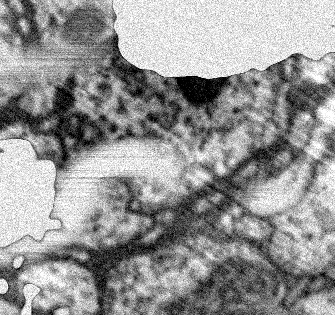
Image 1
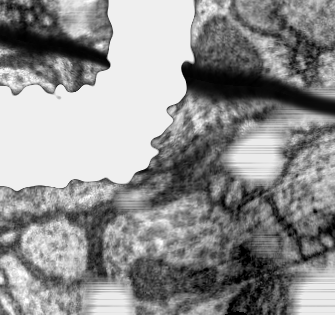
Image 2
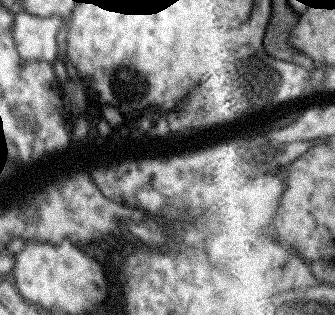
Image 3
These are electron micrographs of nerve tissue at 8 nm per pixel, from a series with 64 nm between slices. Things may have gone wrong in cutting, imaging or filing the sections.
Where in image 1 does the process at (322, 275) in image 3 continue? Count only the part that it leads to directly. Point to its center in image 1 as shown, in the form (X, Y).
(301, 286)

